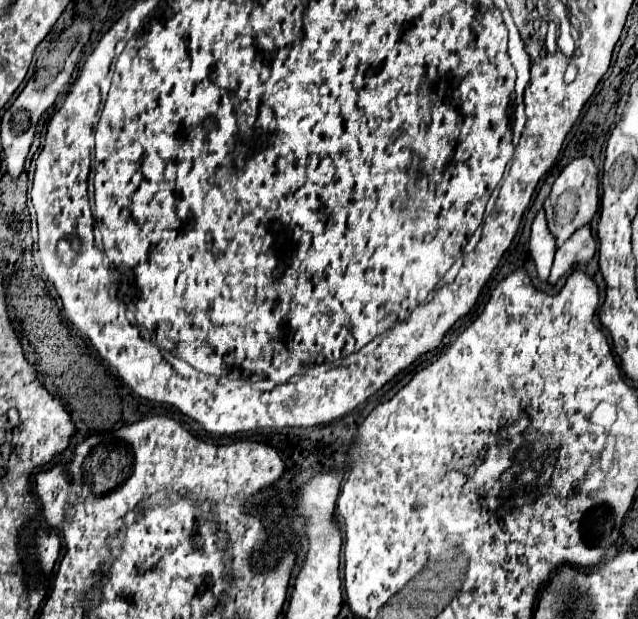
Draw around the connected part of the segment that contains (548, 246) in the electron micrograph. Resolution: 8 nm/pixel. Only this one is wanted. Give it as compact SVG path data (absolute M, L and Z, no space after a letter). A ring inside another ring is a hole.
M540 211L532 223L532 235L530 235L530 255L536 265L536 273L540 281L546 281L550 275L552 259L554 259L556 243L546 227L546 215Z

